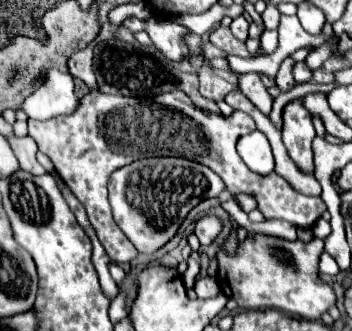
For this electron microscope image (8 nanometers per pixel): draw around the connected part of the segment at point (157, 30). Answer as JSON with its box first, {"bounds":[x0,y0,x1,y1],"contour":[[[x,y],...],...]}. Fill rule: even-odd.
{"bounds":[124,17,188,60],"contour":[[[151,17],[149,20],[138,20],[138,18],[128,18],[124,22],[132,32],[145,31],[152,38],[152,43],[166,58],[170,60],[182,60],[188,56],[188,48],[182,42],[182,36],[188,32],[184,26],[162,20],[162,18]]]}

